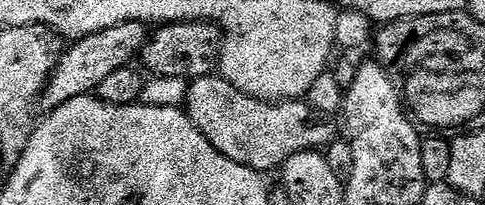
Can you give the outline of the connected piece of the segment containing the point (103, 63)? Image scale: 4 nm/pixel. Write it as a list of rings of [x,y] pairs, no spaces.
[[[124,23],[114,25],[112,28],[102,29],[100,32],[96,32],[90,36],[82,36],[82,38],[75,40],[71,44],[72,47],[67,48],[66,53],[61,54],[60,62],[56,64],[56,70],[52,72],[52,78],[48,80],[48,86],[46,88],[46,99],[49,99],[49,104],[59,105],[70,101],[74,97],[79,95],[92,95],[95,92],[96,87],[102,84],[102,81],[106,80],[106,77],[129,66],[133,62],[135,55],[136,58],[143,52],[144,46],[148,44],[150,38],[150,31],[143,23]]]

